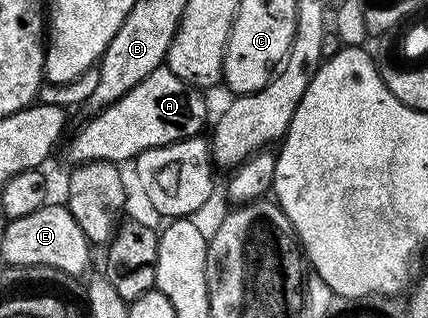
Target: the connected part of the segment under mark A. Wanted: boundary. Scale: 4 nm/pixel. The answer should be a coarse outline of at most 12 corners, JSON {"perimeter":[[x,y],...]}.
{"perimeter":[[167,66],[88,117],[72,163],[202,135],[209,104]]}

